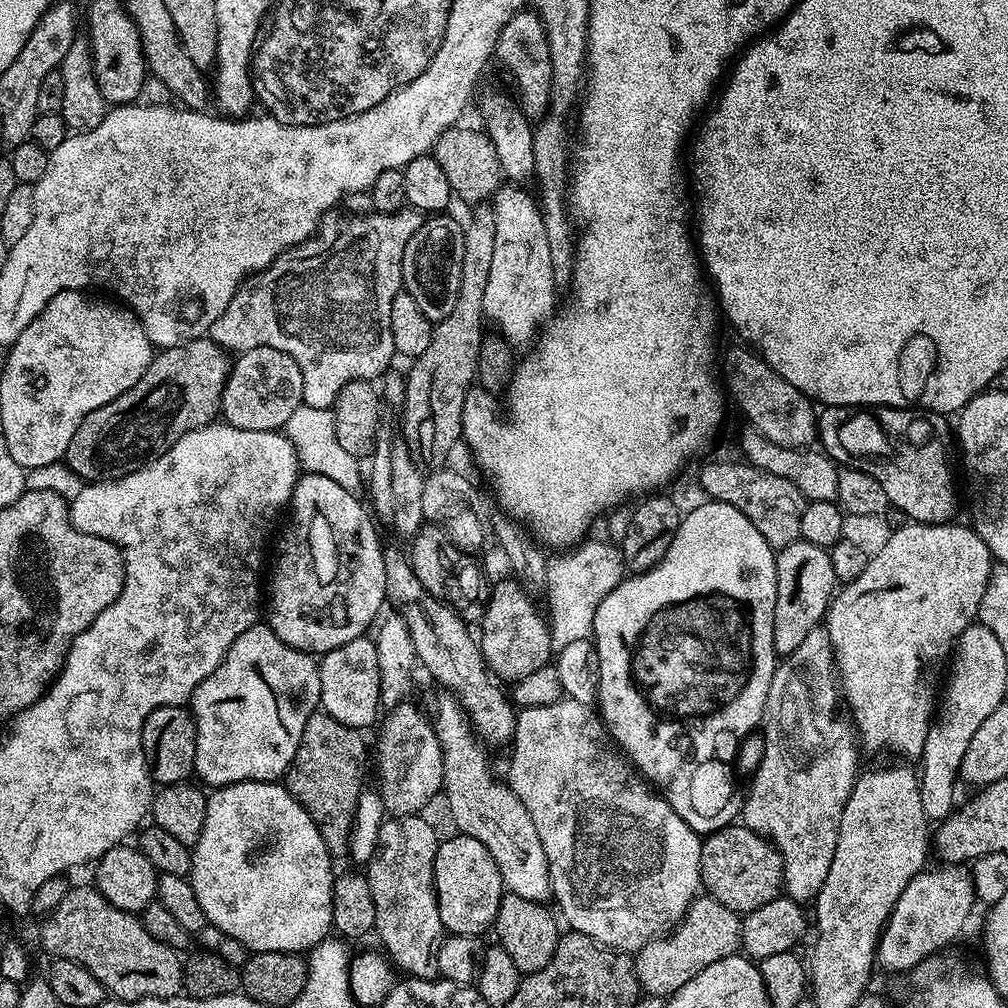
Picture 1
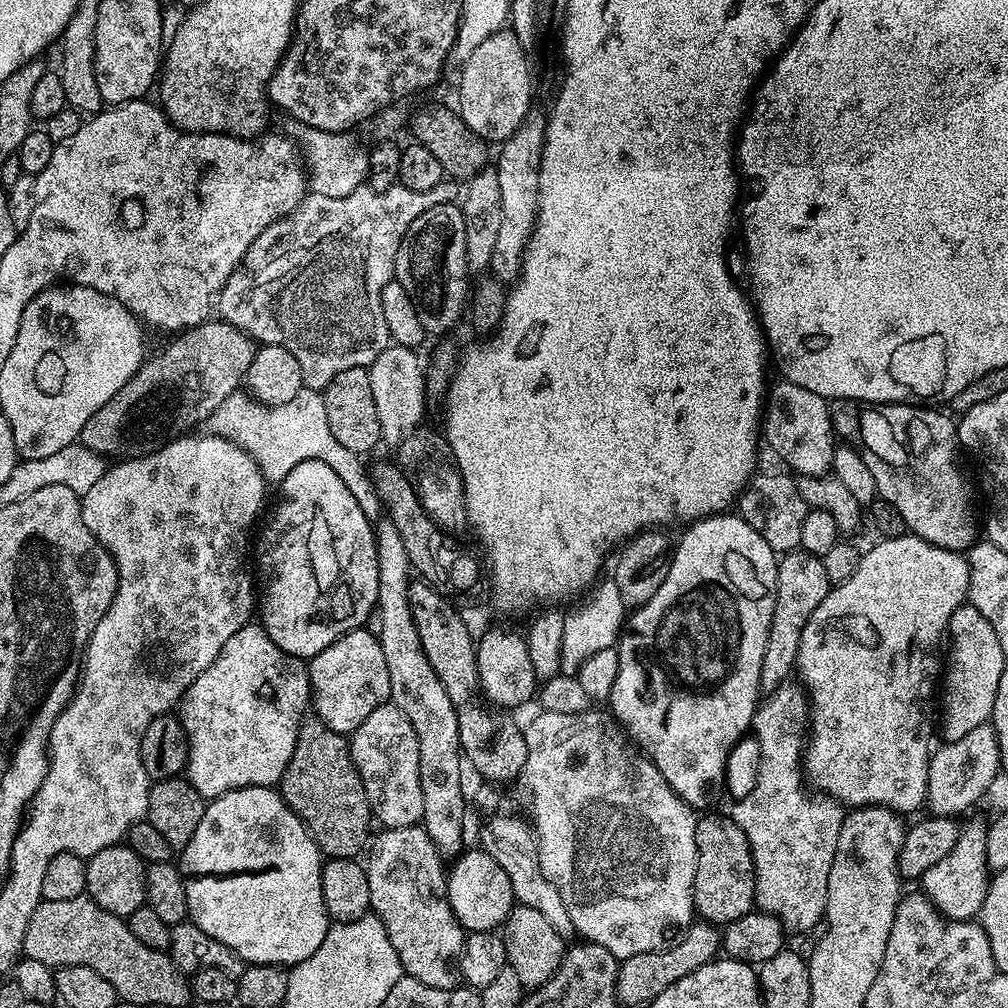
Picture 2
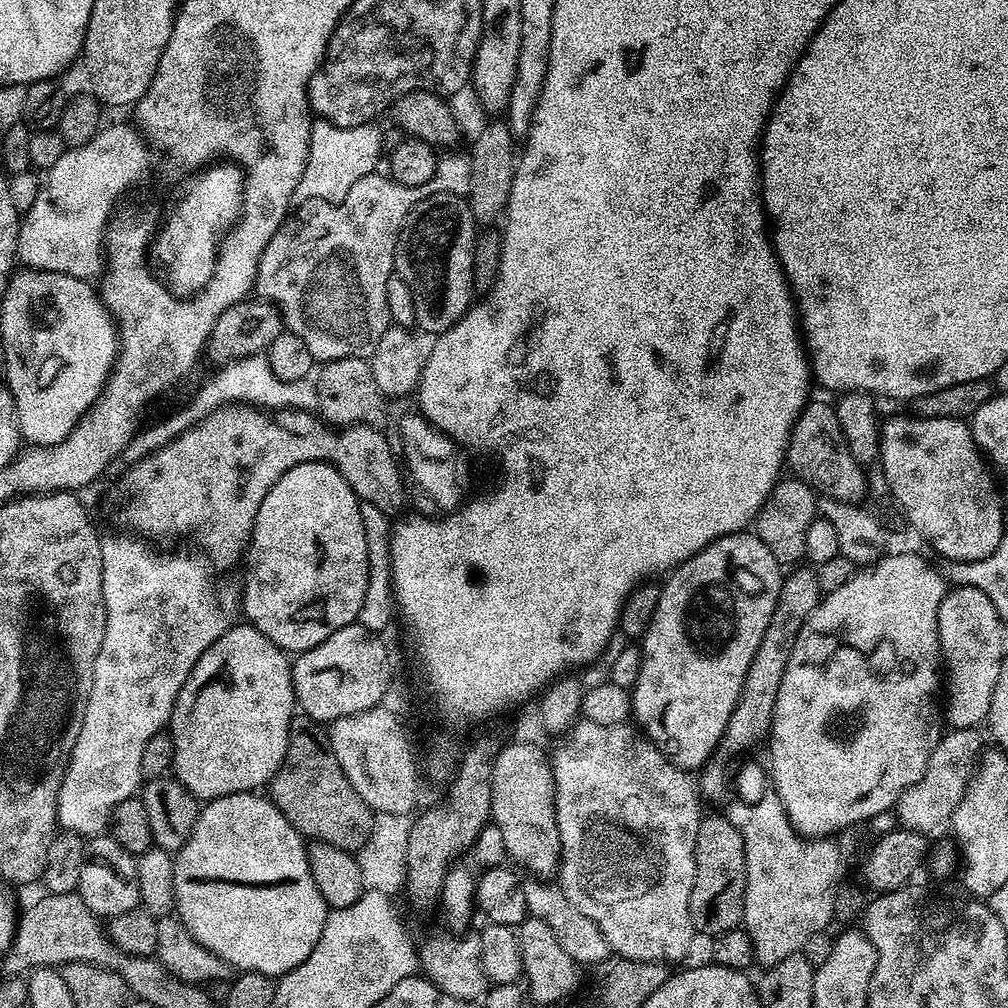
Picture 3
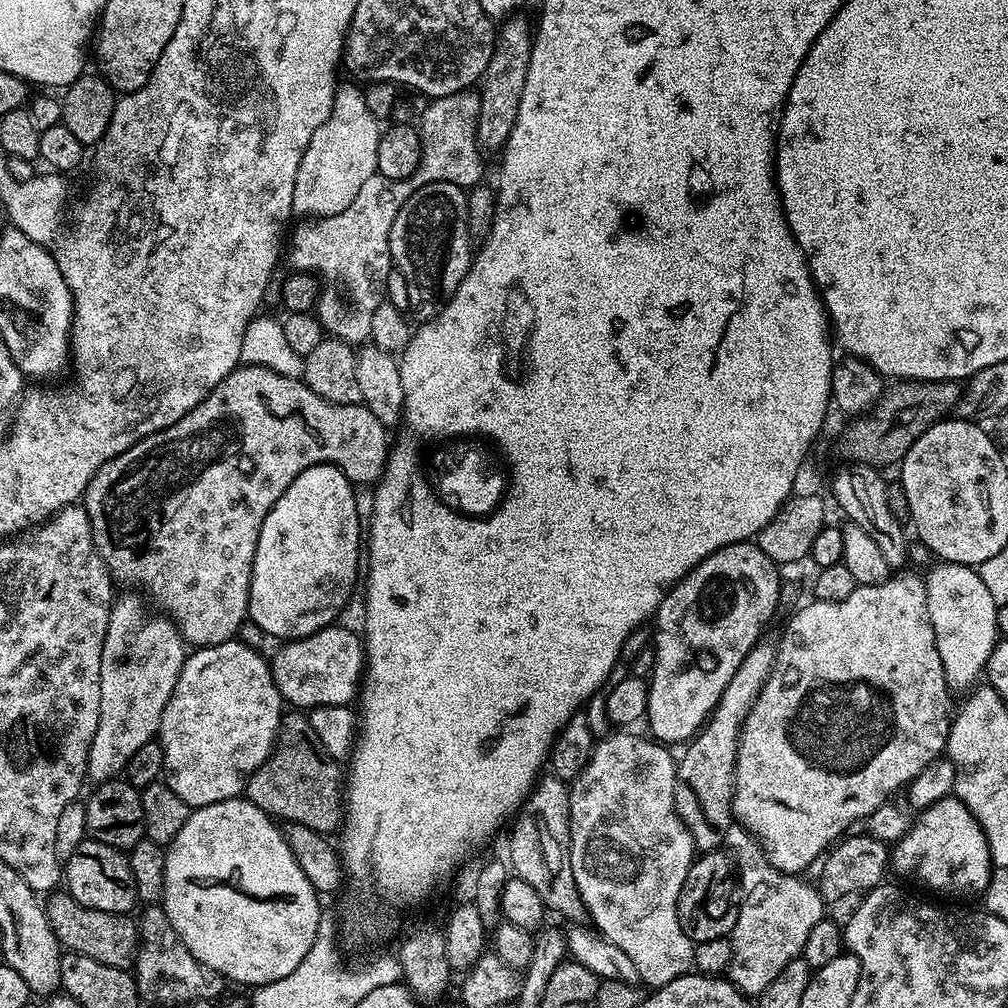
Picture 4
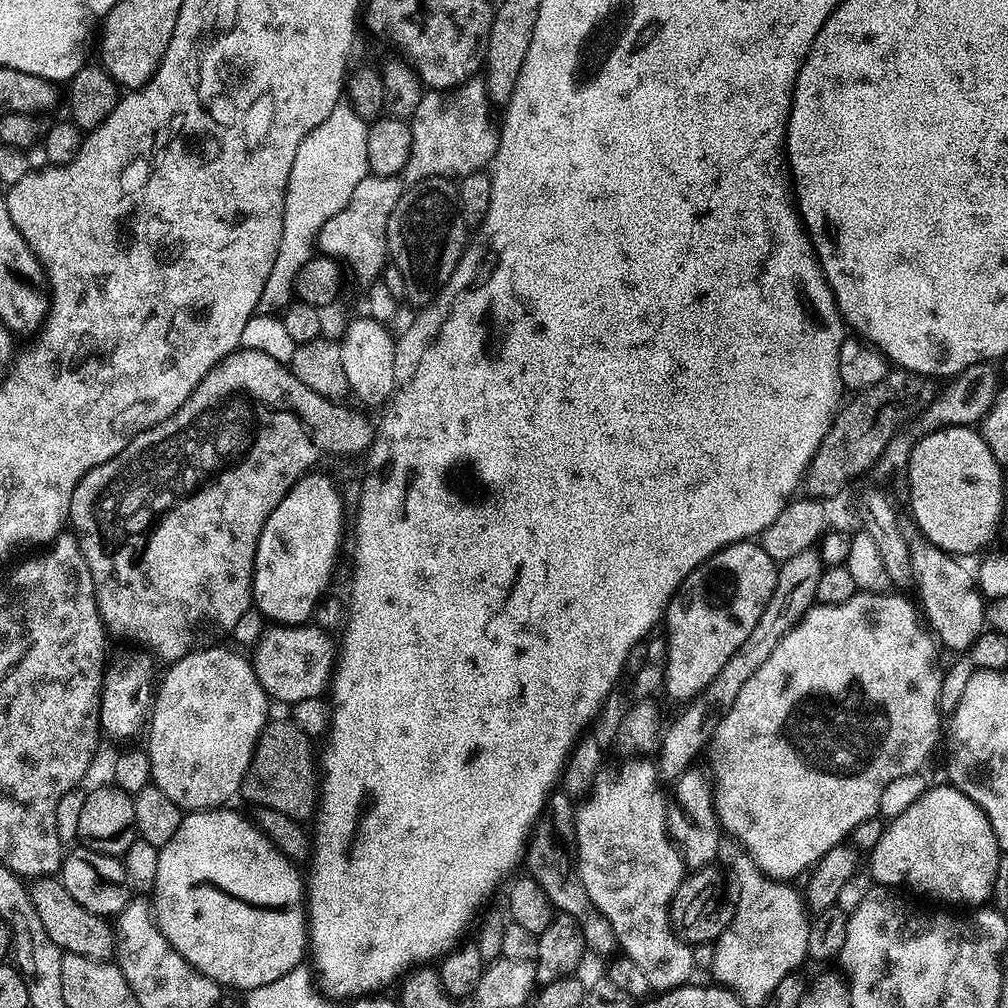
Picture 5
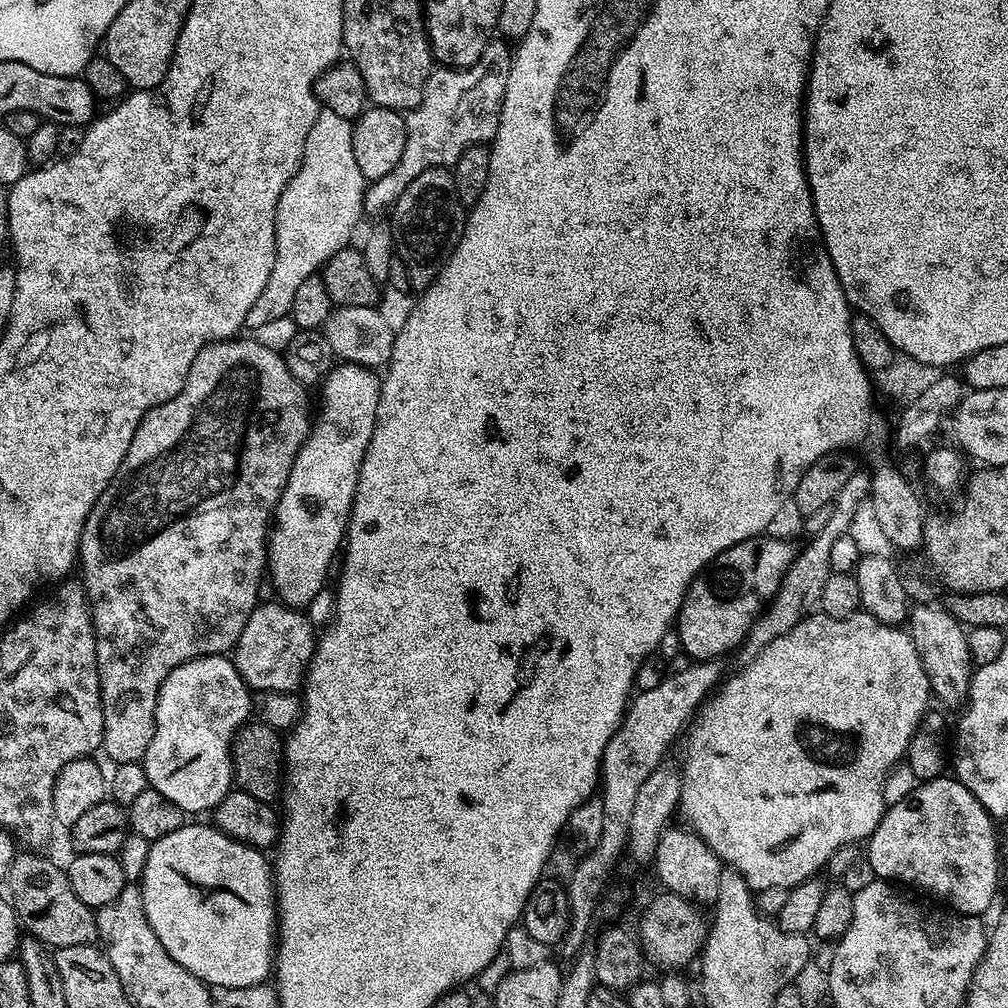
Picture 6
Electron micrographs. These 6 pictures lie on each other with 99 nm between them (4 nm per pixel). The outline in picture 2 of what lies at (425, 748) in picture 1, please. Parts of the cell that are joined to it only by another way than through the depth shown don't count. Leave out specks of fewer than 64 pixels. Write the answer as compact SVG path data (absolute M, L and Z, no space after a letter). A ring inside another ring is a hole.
M394 703L378 706L358 730L350 733L352 761L362 778L362 786L366 790L366 798L372 807L372 815L381 820L384 828L405 828L411 824L419 825L424 818L422 810L422 786L420 785L420 762L418 760L418 734L414 734L414 726L410 726L410 718Z

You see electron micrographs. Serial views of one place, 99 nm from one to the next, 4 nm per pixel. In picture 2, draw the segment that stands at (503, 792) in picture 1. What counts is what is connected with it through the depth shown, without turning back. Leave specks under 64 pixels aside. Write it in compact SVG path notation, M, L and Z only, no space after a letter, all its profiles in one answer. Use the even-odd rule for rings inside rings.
M499 814L489 815L488 825L480 832L479 843L484 851L506 870L506 875L510 878L510 886L516 895L516 904L525 904L538 914L546 917L546 922L558 930L558 934L565 938L577 935L574 922L570 920L570 914L562 902L562 894L554 886L554 882L548 879L548 875L542 870L540 865L540 852L536 849L536 837L533 829L527 823L523 824L516 816L498 816Z

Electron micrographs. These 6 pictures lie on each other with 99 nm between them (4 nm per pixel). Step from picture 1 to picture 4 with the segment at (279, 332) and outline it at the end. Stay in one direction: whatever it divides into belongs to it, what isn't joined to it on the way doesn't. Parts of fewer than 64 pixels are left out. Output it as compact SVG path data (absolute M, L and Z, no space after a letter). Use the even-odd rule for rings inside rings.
M465 90L462 92L455 92L449 96L438 96L429 99L425 104L428 105L425 106L424 113L420 116L420 124L418 123L420 141L422 142L422 158L420 159L418 170L414 170L414 174L410 174L410 178L406 178L405 180L391 180L379 174L366 178L366 182L362 185L362 190L358 190L358 194L354 194L354 202L350 202L350 206L346 206L346 210L342 210L338 214L330 214L329 216L318 216L309 219L307 223L300 222L300 225L298 225L296 229L294 229L295 227L291 229L291 232L293 231L292 241L290 241L289 244L287 241L286 244L286 260L289 260L289 262L293 264L291 267L297 272L311 273L318 278L319 295L316 297L314 315L316 319L319 320L321 329L323 329L329 337L337 340L345 340L346 343L353 346L363 345L365 341L369 339L374 312L377 310L380 302L385 299L384 287L386 286L386 278L394 270L392 255L388 253L390 250L390 226L394 226L394 218L398 218L398 210L402 210L406 198L410 198L410 194L414 194L418 189L422 186L426 186L430 182L450 182L451 184L457 184L459 188L467 190L475 188L477 184L485 179L483 160L485 157L482 155L482 149L479 142L476 140L476 135L478 134L478 110L480 109L479 95L477 95L475 91Z

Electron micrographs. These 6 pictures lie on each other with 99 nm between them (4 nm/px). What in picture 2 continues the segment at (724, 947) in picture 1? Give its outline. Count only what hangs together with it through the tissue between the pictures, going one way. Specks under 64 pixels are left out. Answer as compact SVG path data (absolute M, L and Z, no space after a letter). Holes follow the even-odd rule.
M696 922L681 935L679 940L669 944L667 948L657 952L634 954L630 958L620 960L620 969L616 979L617 1000L624 1006L628 1004L651 1005L652 1000L658 998L662 990L674 986L678 978L686 978L686 974L694 974L694 970L717 959L721 951L721 933L717 925Z

